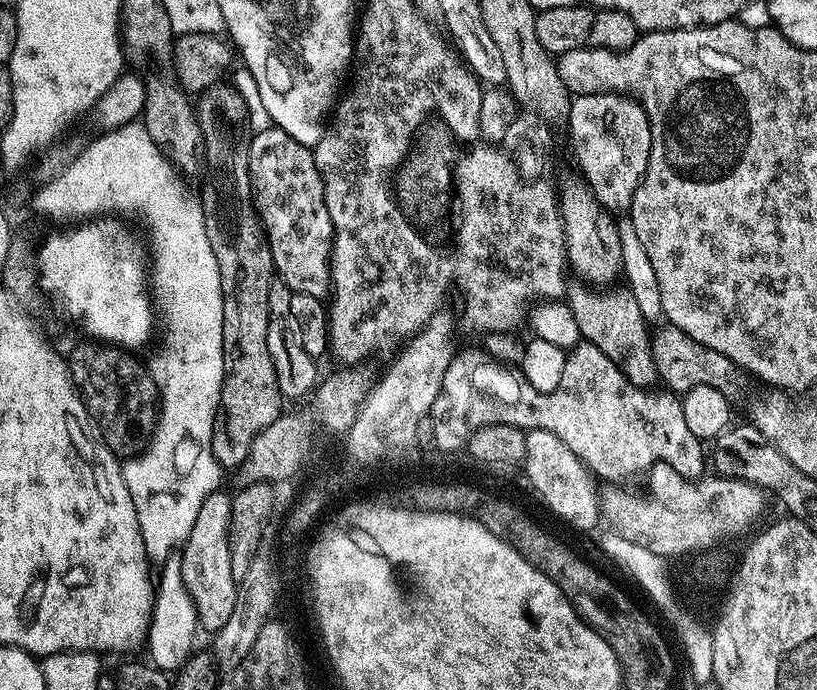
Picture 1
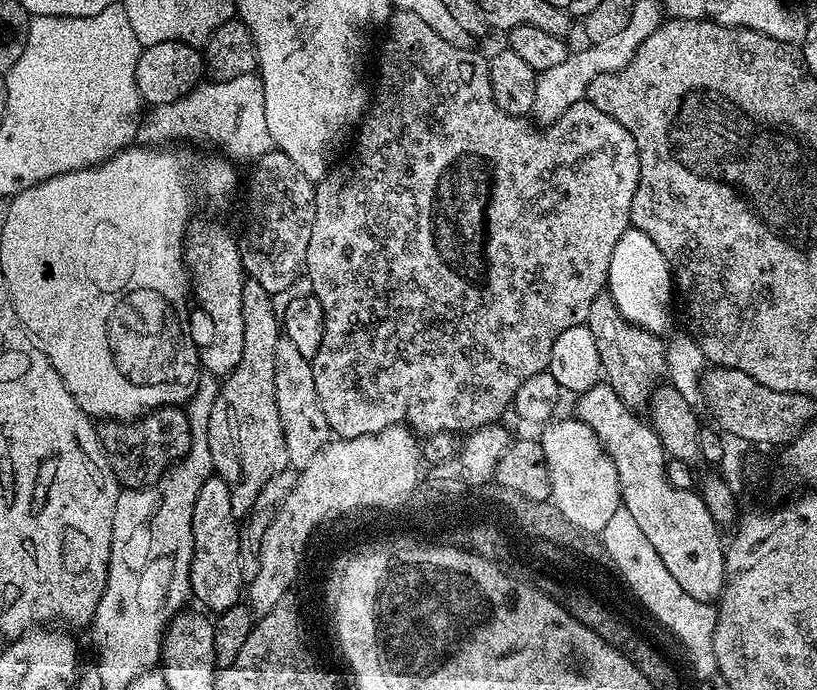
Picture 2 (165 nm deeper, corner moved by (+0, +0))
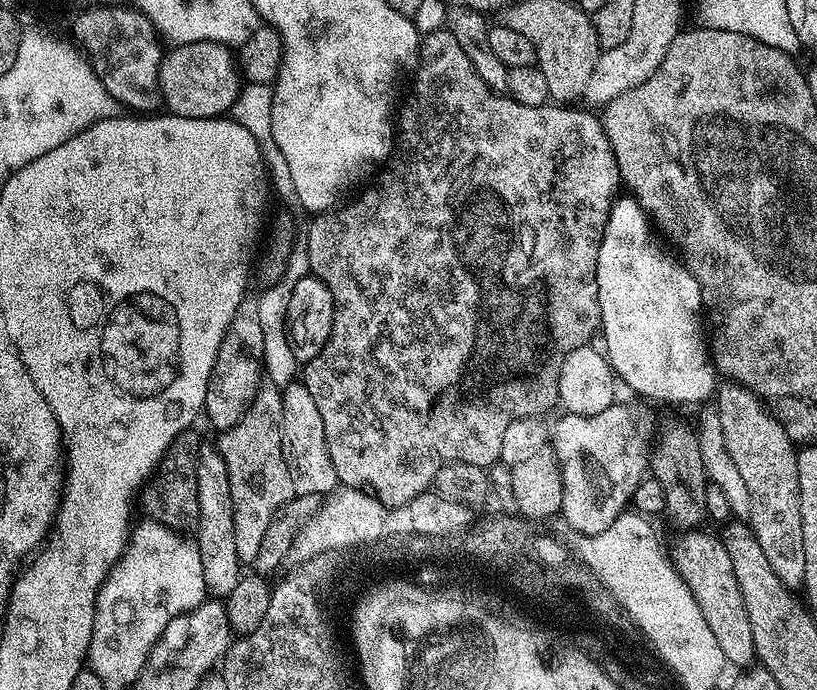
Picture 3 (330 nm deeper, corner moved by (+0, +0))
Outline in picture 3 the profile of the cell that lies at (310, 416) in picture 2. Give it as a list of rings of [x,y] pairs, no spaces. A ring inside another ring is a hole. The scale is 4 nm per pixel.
[[[303,382],[287,384],[282,389],[280,397],[284,457],[292,475],[296,496],[326,495],[338,481],[334,462],[330,462],[330,450],[326,446],[326,430],[322,430],[322,414],[318,414],[318,406]]]

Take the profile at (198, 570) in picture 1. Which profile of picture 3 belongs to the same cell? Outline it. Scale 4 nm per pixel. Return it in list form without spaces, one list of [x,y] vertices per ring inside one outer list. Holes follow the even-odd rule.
[[[208,442],[201,443],[198,454],[198,514],[200,519],[194,529],[194,539],[202,558],[202,578],[205,589],[213,597],[227,598],[230,590],[238,586],[242,565],[238,546],[234,543],[234,506],[230,498],[230,478],[222,454]]]

